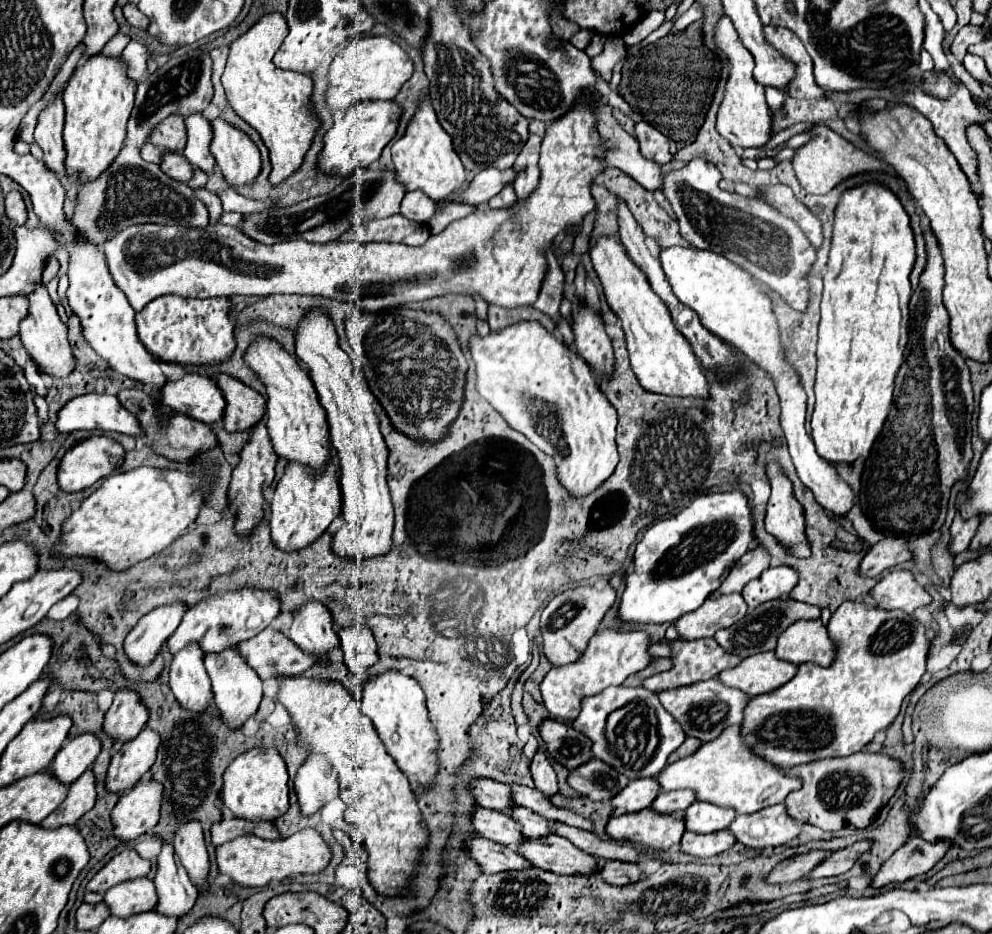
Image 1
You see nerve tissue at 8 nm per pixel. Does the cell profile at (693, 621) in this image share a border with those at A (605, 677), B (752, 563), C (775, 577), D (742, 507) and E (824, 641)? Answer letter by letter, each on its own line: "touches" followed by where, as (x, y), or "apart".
A: apart
B: touches (725, 594)
C: touches (744, 600)
D: touches (693, 609)
E: apart

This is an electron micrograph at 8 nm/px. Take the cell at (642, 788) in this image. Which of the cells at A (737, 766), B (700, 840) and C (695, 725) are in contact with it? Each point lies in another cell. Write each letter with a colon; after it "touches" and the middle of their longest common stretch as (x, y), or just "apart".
A: touches (658, 783)
B: apart
C: apart

